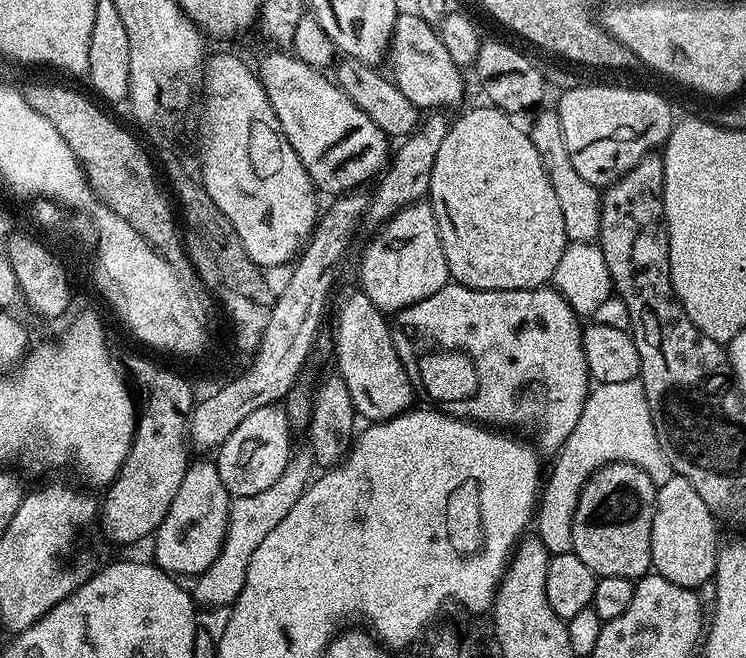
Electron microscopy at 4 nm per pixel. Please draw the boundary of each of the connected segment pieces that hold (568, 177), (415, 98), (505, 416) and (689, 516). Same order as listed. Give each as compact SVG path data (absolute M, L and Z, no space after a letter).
M548 107L535 113L536 121L530 127L534 150L538 150L542 158L542 166L550 178L550 186L554 186L554 194L558 194L558 206L562 206L562 218L566 222L569 241L586 244L600 235L602 196L597 185L586 182L586 178L574 170L574 162L570 162L570 154L566 154L566 138L562 138L560 115L555 107Z
M401 11L392 26L392 36L388 39L386 49L387 71L390 79L410 102L420 110L436 110L440 104L456 104L464 96L464 80L462 70L450 58L450 50L446 50L439 31L424 21L423 15L415 11Z
M449 282L438 294L430 294L428 298L422 298L420 302L414 302L399 309L391 317L392 341L396 347L398 358L404 367L404 373L413 385L424 387L424 392L432 400L445 400L448 404L460 404L465 400L468 403L467 415L472 418L484 420L488 418L500 418L504 422L516 424L519 420L536 420L544 440L553 446L563 444L574 430L578 418L584 409L584 403L588 400L590 391L590 377L588 375L588 363L584 353L584 343L581 325L576 325L575 317L569 303L557 291L549 287L519 288L518 290L482 290L481 288L467 288L465 284Z
M673 475L670 479L657 487L656 513L650 534L650 554L652 555L652 568L655 575L666 578L683 588L699 589L699 584L704 584L713 579L716 574L716 557L718 543L716 544L716 528L718 521L698 494L698 490L686 478Z

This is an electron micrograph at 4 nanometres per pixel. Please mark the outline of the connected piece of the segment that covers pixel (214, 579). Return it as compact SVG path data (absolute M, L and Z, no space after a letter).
M299 452L289 459L286 470L280 475L278 482L274 482L274 486L258 494L235 497L231 501L228 529L225 531L221 552L205 572L195 577L196 585L191 585L190 588L190 595L197 605L209 604L212 608L220 608L223 604L235 605L236 599L242 594L246 570L250 566L250 558L254 558L254 550L258 550L258 546L262 546L263 540L266 539L266 534L270 534L270 530L274 530L274 526L278 526L278 522L282 522L282 518L290 514L294 502L298 502L298 498L313 479L313 453Z

